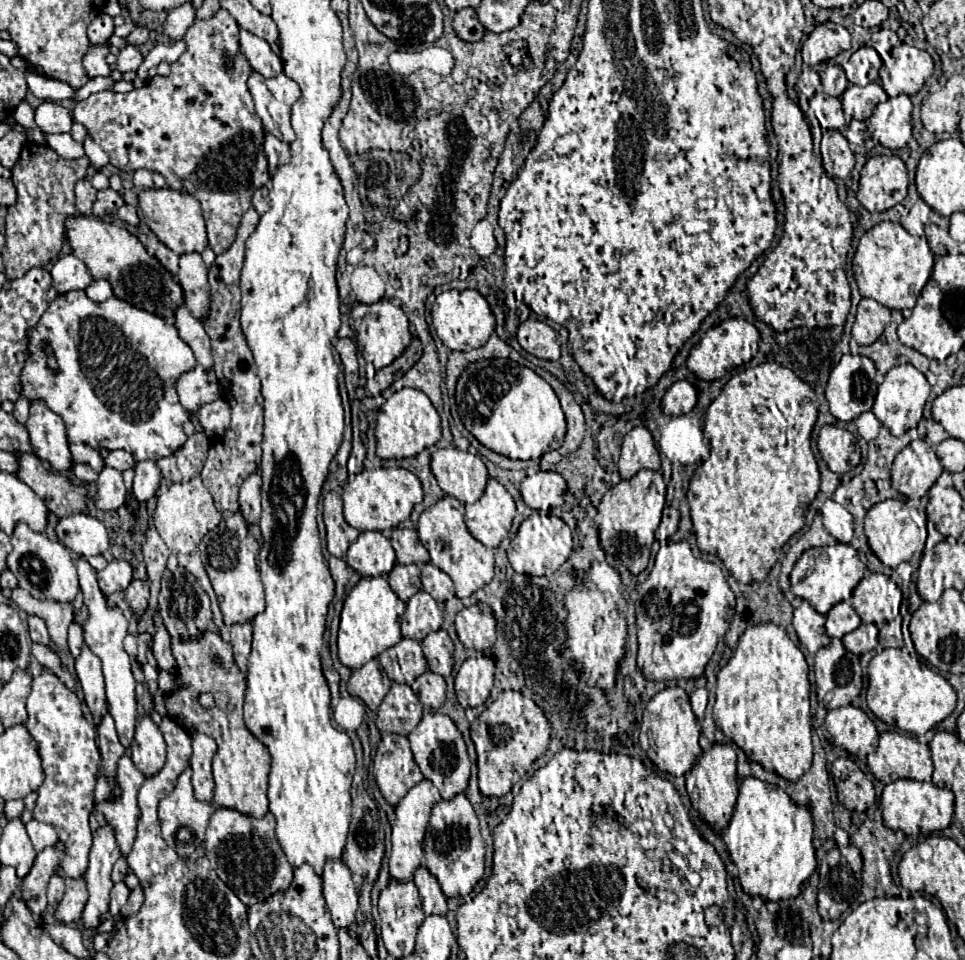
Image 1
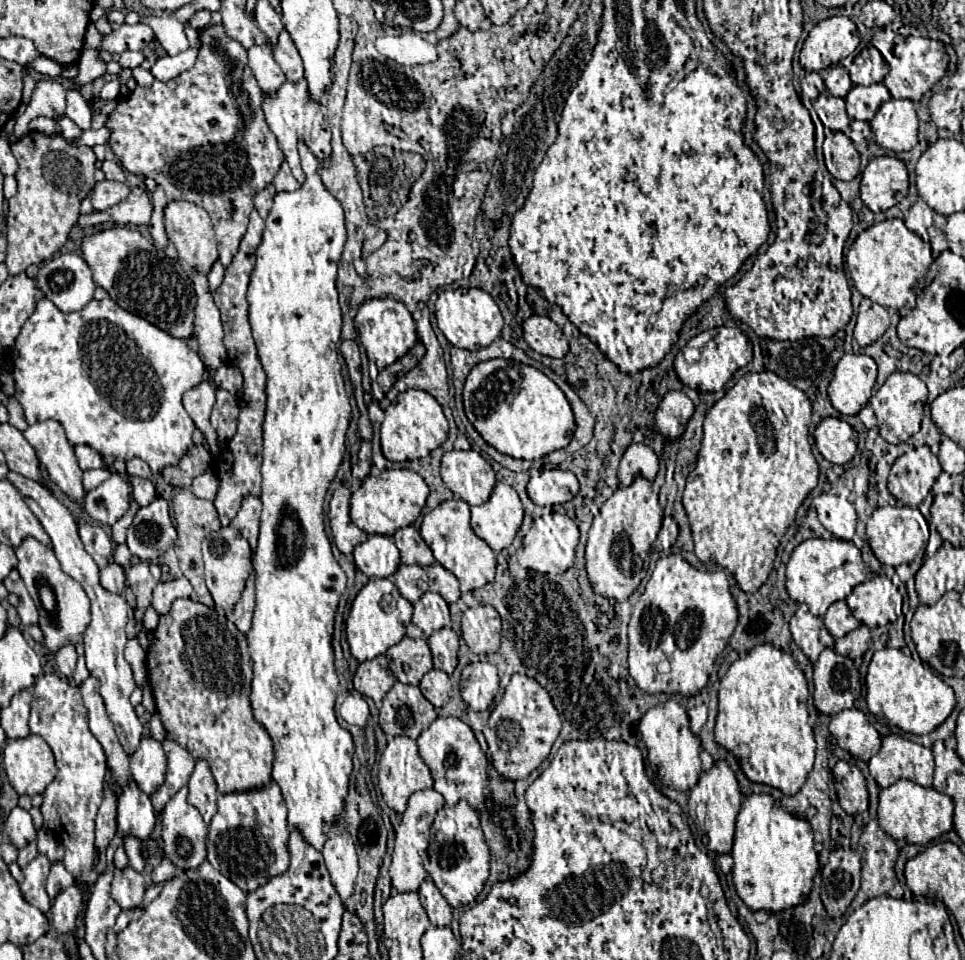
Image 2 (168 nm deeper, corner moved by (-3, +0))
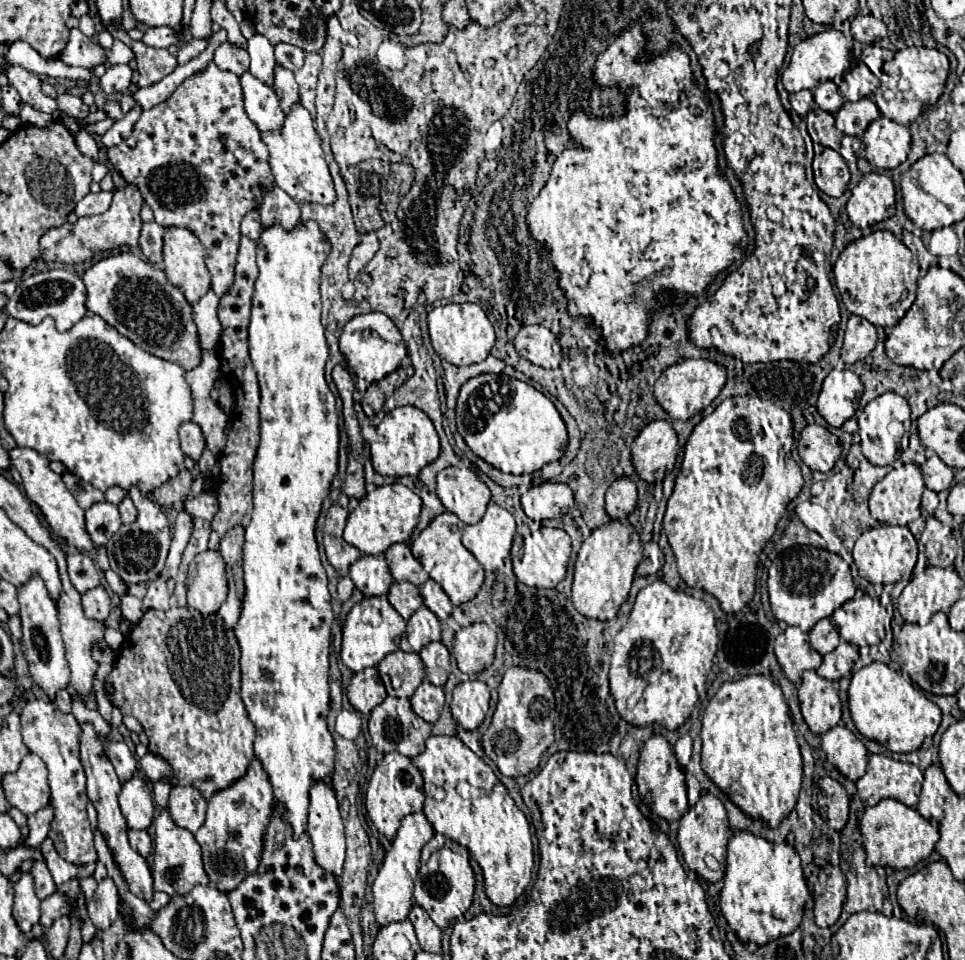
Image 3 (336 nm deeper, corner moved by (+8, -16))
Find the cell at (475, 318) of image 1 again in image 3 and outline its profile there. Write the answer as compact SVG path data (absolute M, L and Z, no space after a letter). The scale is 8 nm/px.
M446 304L428 312L428 328L436 354L454 366L470 366L486 360L496 336L494 326L478 304Z

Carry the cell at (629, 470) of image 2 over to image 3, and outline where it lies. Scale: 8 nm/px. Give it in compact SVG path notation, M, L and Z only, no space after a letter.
M626 476L616 478L606 492L608 516L610 518L628 518L636 506L636 498L638 498L636 484Z

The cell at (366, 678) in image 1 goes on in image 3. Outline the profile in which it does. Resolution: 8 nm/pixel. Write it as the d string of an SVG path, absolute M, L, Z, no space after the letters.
M366 668L362 672L356 672L346 694L350 704L364 716L368 716L370 710L376 708L386 698L386 690L376 668Z

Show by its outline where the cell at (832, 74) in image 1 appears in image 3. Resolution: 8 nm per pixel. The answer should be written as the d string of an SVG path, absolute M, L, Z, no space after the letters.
M824 82L824 84L820 84L816 90L814 90L814 100L816 100L816 104L822 108L822 110L826 110L826 112L830 112L830 114L836 114L838 110L840 110L840 106L844 104L844 98L840 96L840 90L838 90L838 86L834 84L834 82Z

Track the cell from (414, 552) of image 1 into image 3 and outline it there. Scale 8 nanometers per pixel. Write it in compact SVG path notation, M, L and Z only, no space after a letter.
M402 542L402 544L392 544L386 554L384 554L390 572L394 576L394 580L406 580L410 584L420 586L422 582L426 582L430 576L424 572L422 564L412 556L410 552L410 544Z

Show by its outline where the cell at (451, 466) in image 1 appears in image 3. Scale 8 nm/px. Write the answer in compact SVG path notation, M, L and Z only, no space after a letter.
M444 468L438 472L436 494L444 508L464 524L476 524L490 502L488 486L470 468Z

